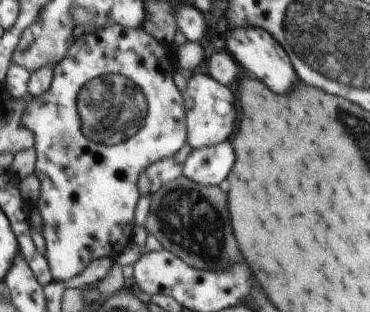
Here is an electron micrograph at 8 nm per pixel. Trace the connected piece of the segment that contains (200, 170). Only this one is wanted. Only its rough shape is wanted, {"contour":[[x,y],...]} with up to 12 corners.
{"contour":[[222,144],[193,149],[182,175],[208,186],[226,180],[234,150]]}

